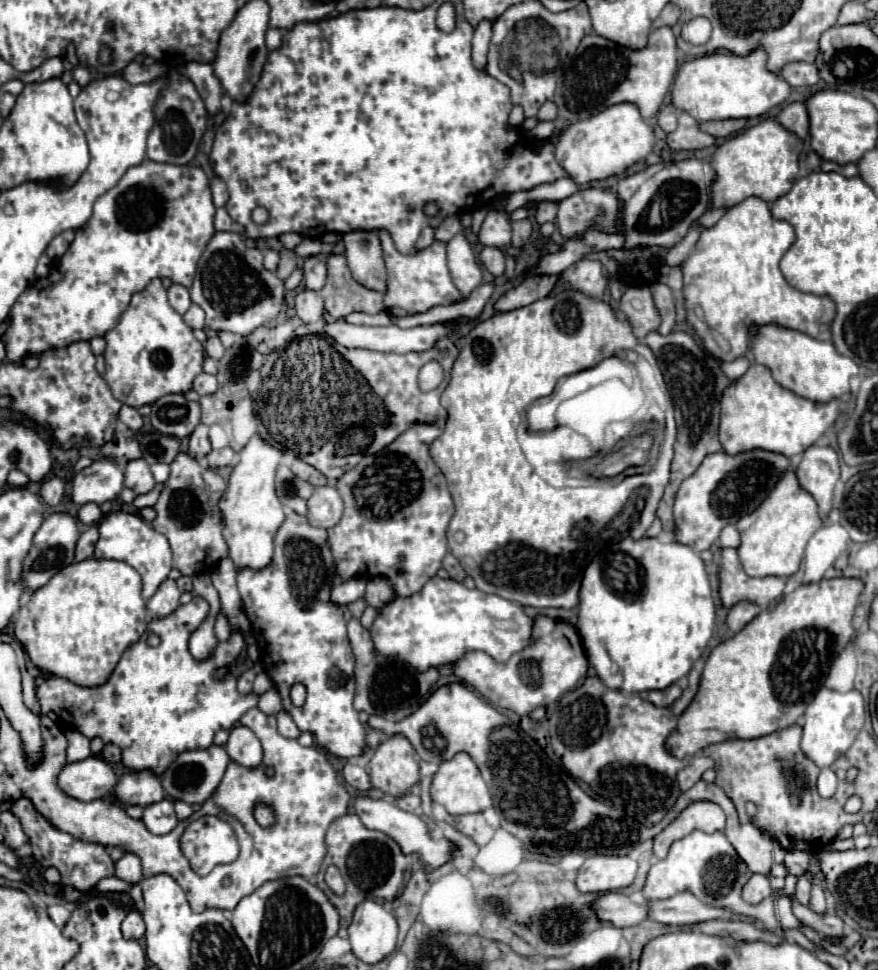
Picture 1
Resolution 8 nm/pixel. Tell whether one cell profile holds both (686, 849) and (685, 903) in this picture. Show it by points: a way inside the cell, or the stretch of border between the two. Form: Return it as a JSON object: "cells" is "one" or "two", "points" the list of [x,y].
{"cells":"two","points":[[648,902],[672,898],[675,894],[687,891],[700,898],[705,904],[723,909],[726,913]]}

